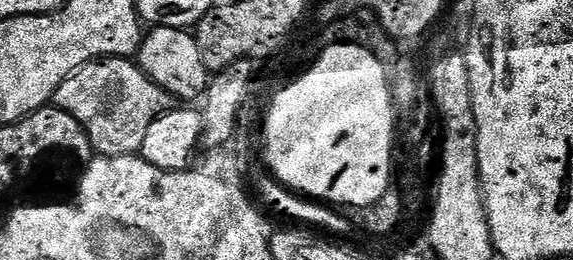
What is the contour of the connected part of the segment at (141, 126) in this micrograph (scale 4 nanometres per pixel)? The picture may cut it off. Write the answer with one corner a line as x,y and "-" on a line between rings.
105,57
83,65
61,87
53,98
54,108
65,111
81,123
92,150
100,157
125,157
139,153
149,126
162,113
173,108
173,98
152,81
134,60

